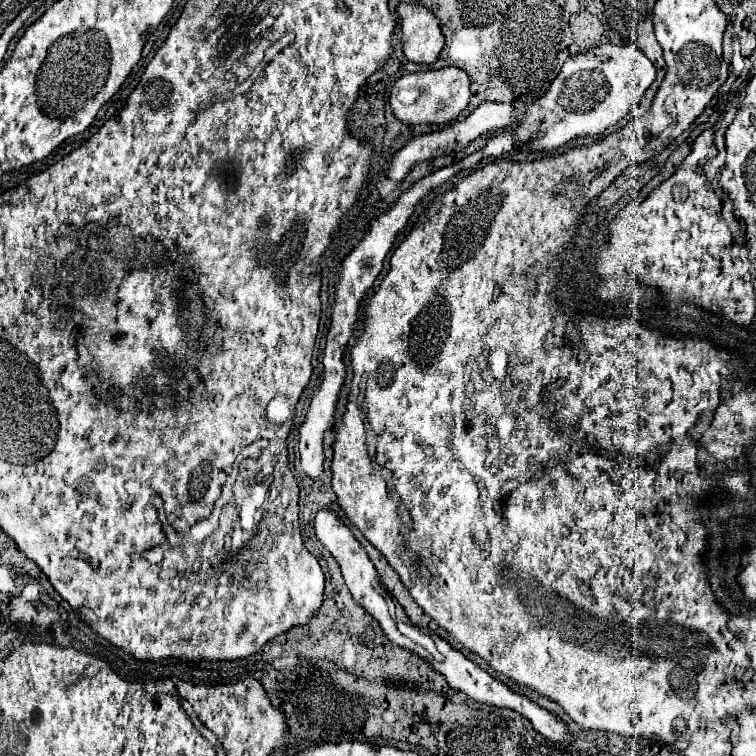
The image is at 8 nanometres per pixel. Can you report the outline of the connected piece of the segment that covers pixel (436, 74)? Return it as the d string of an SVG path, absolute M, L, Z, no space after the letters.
M450 65L442 69L428 69L428 71L416 71L402 75L392 91L390 91L390 105L394 109L394 115L406 123L406 125L446 125L458 119L462 109L468 105L470 99L470 81L466 71Z

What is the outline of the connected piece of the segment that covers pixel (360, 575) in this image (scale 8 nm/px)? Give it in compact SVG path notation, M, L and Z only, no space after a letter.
M322 509L316 513L316 519L314 519L314 527L316 527L316 535L318 539L324 543L324 547L334 555L334 559L338 561L340 569L342 569L342 575L346 579L346 585L354 597L354 601L358 605L362 605L382 627L382 631L386 633L386 611L388 611L388 605L384 601L384 587L380 583L380 575L378 571L374 569L368 553L364 551L364 547L356 541L352 529L348 525L344 525L338 515L332 511L332 509Z

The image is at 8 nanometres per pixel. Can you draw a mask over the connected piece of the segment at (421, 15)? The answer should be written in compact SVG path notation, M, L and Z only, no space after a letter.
M400 3L402 19L402 51L408 61L430 65L438 59L444 47L444 35L436 15L416 3Z

